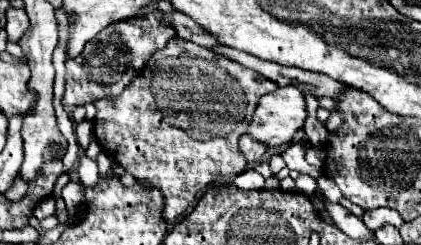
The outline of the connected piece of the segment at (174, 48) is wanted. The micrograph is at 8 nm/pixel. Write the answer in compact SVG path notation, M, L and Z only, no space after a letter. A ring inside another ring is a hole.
M172 38L164 50L152 54L144 72L134 78L120 96L94 102L98 108L94 118L94 136L102 150L112 156L118 166L134 174L142 186L160 190L164 198L164 222L174 222L190 210L196 204L198 194L216 176L238 176L248 168L238 138L248 130L258 100L278 88L262 74L228 58L216 60L212 54L202 60L198 54L192 56L188 54L188 44L188 40ZM194 72L200 82L194 82ZM206 78L210 82L204 82ZM152 82L182 82L184 110L180 112L180 126L178 122L174 126L170 118L164 118L164 110L156 106L154 94L148 88ZM196 124L206 128L192 128Z

